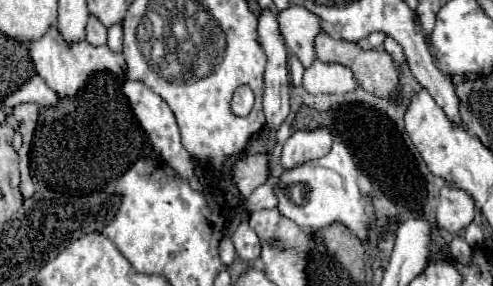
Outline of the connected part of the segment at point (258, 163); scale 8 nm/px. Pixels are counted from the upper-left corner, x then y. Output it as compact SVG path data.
M240 155L238 163L232 167L232 181L238 189L238 195L248 199L248 195L266 181L268 175L268 155Z

